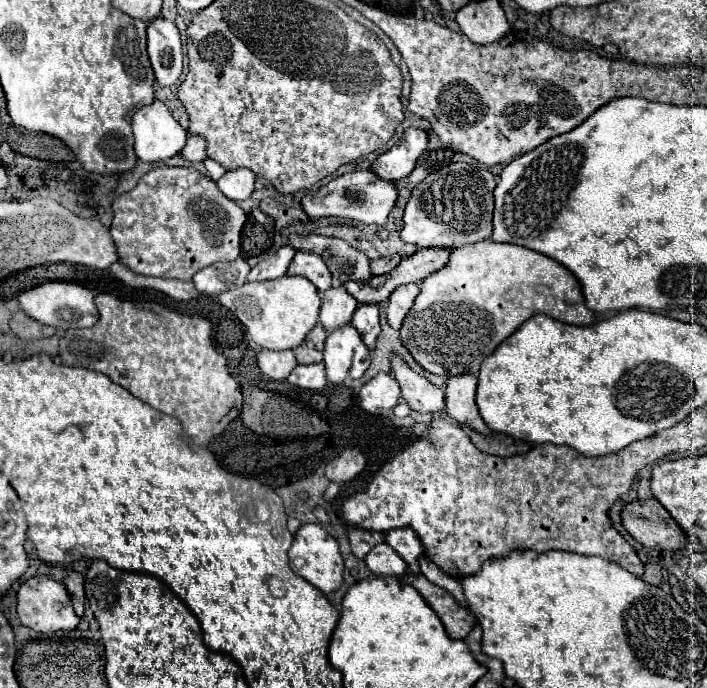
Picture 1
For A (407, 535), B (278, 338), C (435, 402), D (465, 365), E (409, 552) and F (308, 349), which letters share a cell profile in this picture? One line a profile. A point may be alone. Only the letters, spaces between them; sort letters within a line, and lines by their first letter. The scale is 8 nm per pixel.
A E
B
C
D
F

